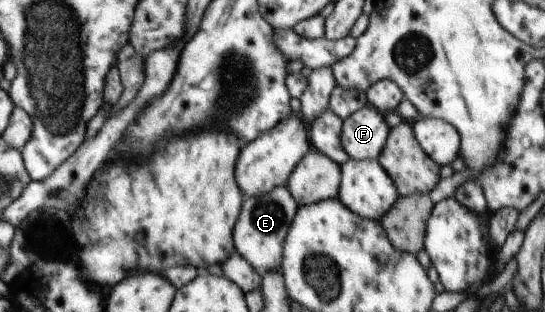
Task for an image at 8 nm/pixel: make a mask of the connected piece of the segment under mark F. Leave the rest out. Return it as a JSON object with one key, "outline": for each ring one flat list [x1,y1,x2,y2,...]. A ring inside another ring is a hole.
{"outline":[[366,105,343,120,342,147,352,159,378,159,391,130,384,118,374,106]]}

